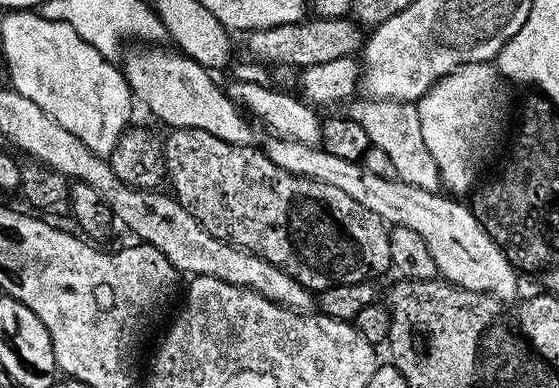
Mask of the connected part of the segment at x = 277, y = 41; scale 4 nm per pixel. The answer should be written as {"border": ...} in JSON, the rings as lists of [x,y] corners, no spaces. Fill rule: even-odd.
{"border":[[[350,17],[311,18],[266,30],[250,30],[245,46],[261,62],[274,62],[277,66],[299,66],[298,68],[323,65],[329,60],[356,55],[362,49],[362,27]]]}

